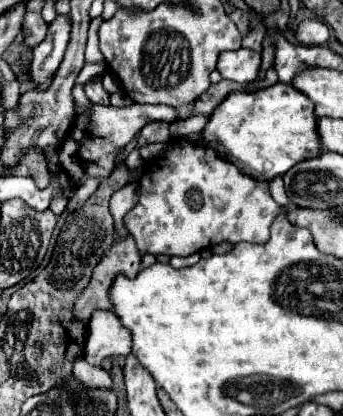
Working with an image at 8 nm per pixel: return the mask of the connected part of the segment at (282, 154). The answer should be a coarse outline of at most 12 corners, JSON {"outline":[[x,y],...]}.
{"outline":[[291,84],[231,92],[197,144],[259,180],[321,152]]}

